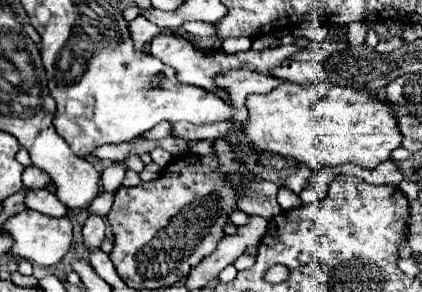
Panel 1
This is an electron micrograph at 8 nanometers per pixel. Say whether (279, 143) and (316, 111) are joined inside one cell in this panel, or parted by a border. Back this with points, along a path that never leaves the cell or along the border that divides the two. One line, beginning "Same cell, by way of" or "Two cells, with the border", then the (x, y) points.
Same cell, by way of (281, 136)

